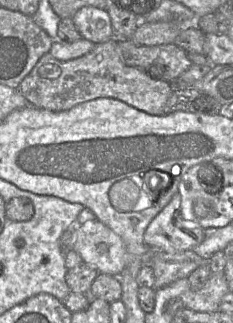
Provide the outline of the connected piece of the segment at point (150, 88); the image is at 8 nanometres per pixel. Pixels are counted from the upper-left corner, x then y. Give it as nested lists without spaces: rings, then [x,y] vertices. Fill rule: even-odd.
[[[114,37],[95,44],[87,54],[70,59],[58,60],[49,52],[41,56],[33,69],[21,81],[17,89],[31,106],[65,111],[96,98],[115,98],[150,115],[163,115],[173,91],[173,84],[151,77],[137,67],[126,65],[119,57]]]

